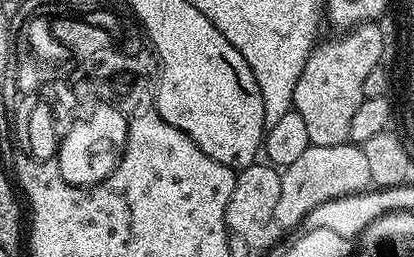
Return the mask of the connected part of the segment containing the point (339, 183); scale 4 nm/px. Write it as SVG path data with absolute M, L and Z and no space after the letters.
M350 141L339 145L310 146L307 153L302 153L294 163L280 172L281 184L276 188L279 193L279 202L275 204L275 221L282 229L294 229L299 226L305 217L316 206L324 202L335 201L336 198L348 195L359 195L371 187L371 172L367 166L367 160L360 145Z

